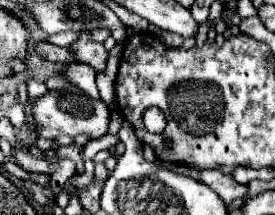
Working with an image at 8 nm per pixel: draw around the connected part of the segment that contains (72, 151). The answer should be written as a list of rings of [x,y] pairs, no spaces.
[[[72,144],[70,146],[60,147],[55,151],[56,156],[63,159],[64,157],[71,158],[76,164],[76,174],[84,174],[84,162],[82,160],[82,148],[83,146],[78,146]]]

